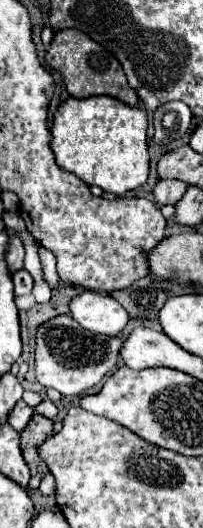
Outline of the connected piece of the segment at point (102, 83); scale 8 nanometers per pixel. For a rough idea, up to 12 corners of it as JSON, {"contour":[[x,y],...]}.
{"contour":[[76,29],[54,33],[46,63],[70,97],[138,105],[120,63]]}

